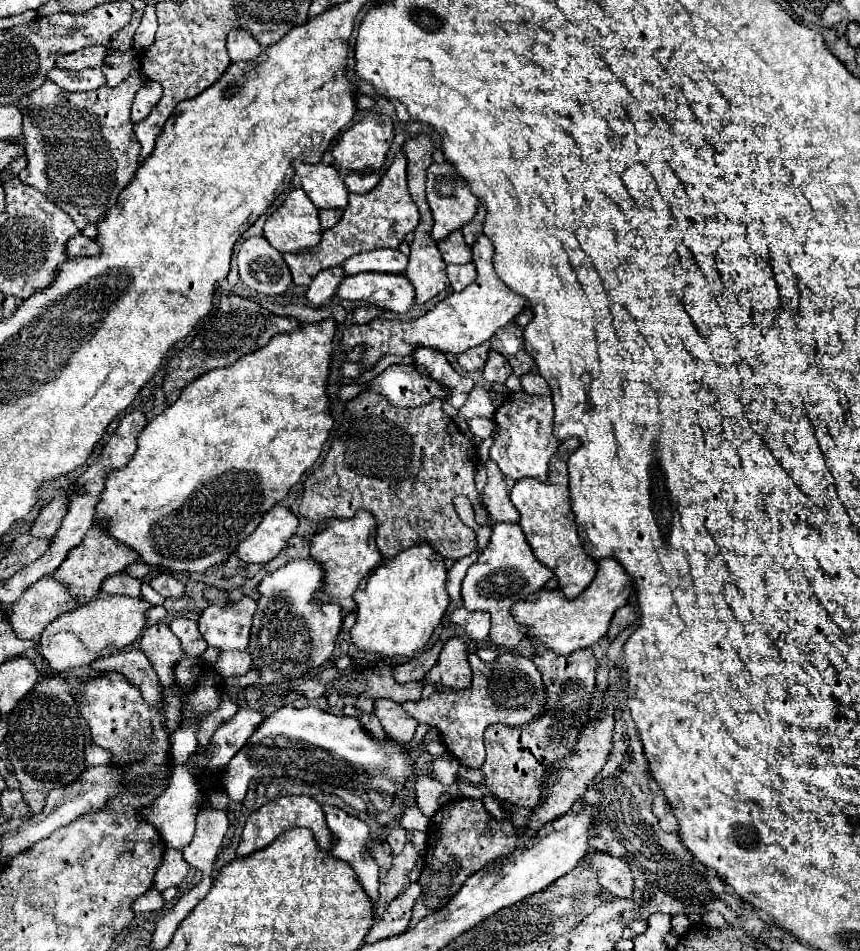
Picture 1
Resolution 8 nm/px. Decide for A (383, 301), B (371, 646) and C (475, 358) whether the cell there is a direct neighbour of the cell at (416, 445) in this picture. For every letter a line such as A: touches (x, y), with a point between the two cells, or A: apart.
A: apart
B: touches (416, 545)
C: apart

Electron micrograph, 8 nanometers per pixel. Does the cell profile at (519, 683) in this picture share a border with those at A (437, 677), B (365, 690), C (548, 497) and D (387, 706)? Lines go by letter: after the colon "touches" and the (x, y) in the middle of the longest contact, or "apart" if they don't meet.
A: touches (471, 677)
B: touches (412, 700)
C: apart
D: touches (410, 715)

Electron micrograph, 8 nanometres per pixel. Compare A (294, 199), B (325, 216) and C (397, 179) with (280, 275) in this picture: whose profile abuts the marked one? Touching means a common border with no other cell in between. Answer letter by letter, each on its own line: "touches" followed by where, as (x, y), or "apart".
A: touches (271, 245)
B: apart
C: touches (288, 267)

